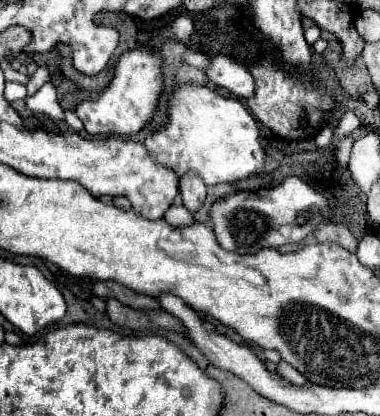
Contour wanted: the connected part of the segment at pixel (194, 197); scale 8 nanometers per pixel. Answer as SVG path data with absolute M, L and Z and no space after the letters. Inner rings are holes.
M187 174L185 178L181 178L179 182L179 192L183 196L183 206L195 214L203 202L205 202L205 196L207 196L207 188L205 184L201 182L201 178L197 178L195 174Z

